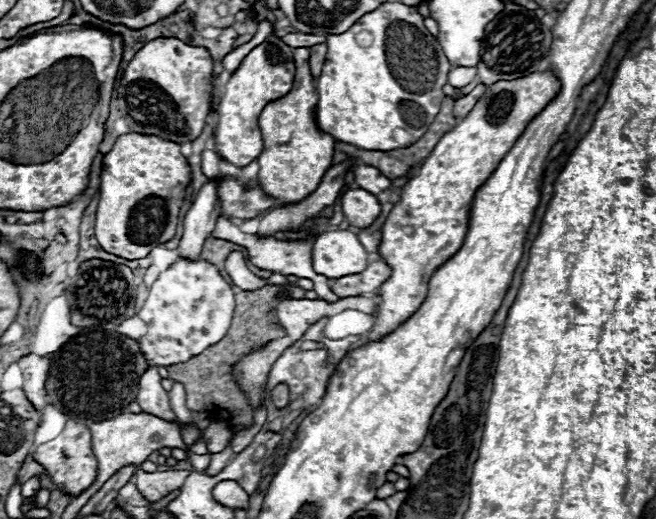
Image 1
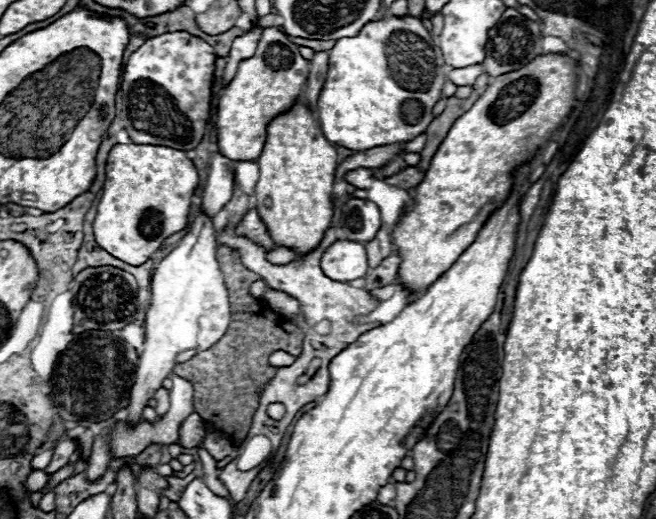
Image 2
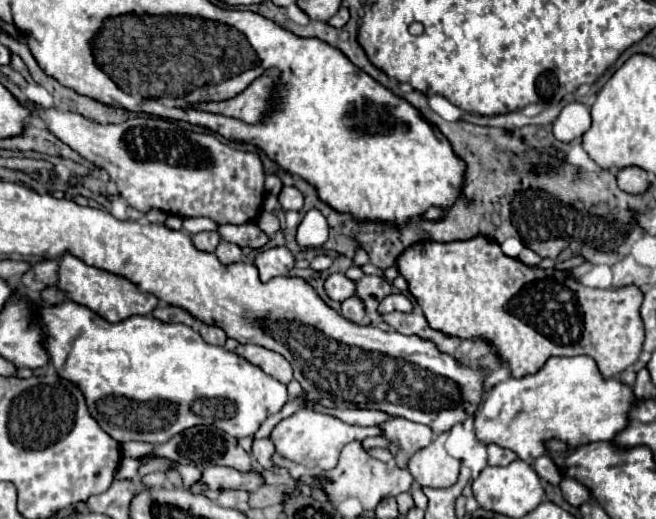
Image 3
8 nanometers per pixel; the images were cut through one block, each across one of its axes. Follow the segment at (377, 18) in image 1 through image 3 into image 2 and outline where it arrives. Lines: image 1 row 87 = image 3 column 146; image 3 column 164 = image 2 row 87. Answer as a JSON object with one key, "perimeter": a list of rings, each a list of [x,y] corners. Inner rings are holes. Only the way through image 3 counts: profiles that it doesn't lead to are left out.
{"perimeter":[[[388,16],[376,22],[368,22],[358,36],[340,38],[330,50],[328,78],[316,104],[322,134],[330,142],[356,152],[394,142],[410,142],[432,122],[432,108],[440,100],[444,78],[446,62],[442,52],[418,18]]]}

